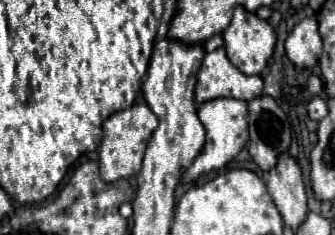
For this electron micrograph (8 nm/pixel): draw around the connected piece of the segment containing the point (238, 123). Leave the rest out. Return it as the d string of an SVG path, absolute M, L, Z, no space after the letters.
M215 98L209 102L203 102L197 110L201 124L205 126L207 138L205 146L199 152L199 156L193 160L193 164L185 170L183 180L185 183L195 183L203 174L211 170L220 170L231 162L239 154L239 150L247 144L249 132L247 132L247 102L235 100L235 98Z

